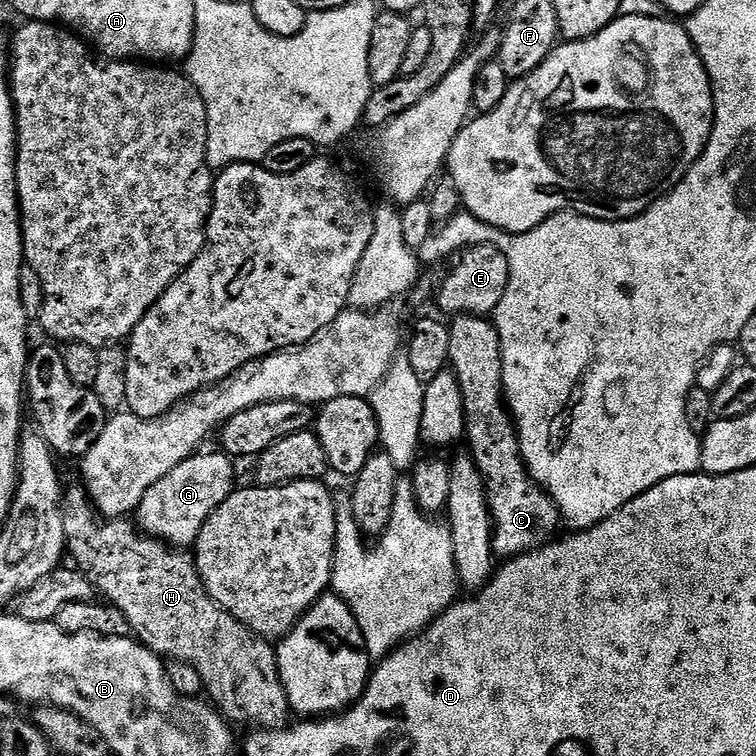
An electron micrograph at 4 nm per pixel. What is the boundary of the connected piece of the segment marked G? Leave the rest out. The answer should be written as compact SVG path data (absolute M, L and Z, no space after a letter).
M201 451L174 466L166 478L158 478L158 482L146 490L134 513L135 523L145 536L155 536L181 550L191 549L195 545L210 514L214 514L214 510L222 506L222 502L226 502L226 498L234 491L232 479L236 472L232 469L233 461L223 451L215 451Z

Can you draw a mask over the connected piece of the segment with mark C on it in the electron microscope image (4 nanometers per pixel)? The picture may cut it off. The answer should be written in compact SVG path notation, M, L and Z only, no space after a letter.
M486 316L455 317L456 321L448 324L450 334L450 371L458 378L458 386L462 386L462 402L466 410L466 445L472 461L484 479L488 491L488 508L492 512L492 550L497 557L511 558L523 552L531 552L545 539L547 532L555 530L562 524L560 511L548 493L532 479L524 459L520 457L520 439L516 436L516 425L504 399L504 379L502 378L502 346L495 323Z

